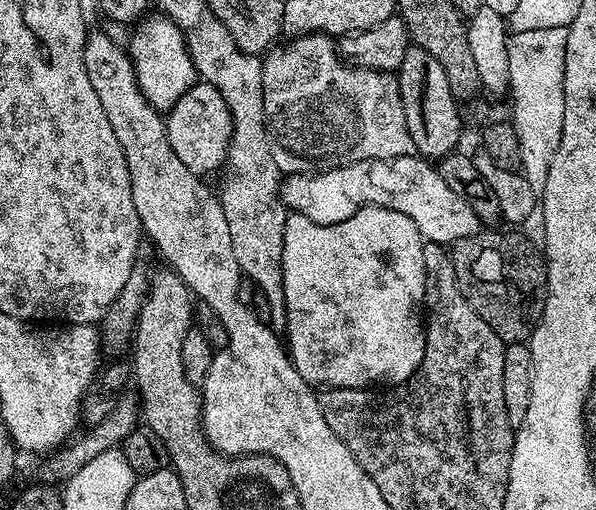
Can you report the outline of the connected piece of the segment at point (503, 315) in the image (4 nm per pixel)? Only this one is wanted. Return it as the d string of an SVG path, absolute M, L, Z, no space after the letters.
M483 229L470 235L468 239L458 239L450 248L453 269L457 277L457 285L473 305L473 309L487 324L501 336L504 344L521 343L530 340L535 331L535 324L543 316L543 306L547 296L547 265L545 256L532 240L515 229L495 231L499 229Z

